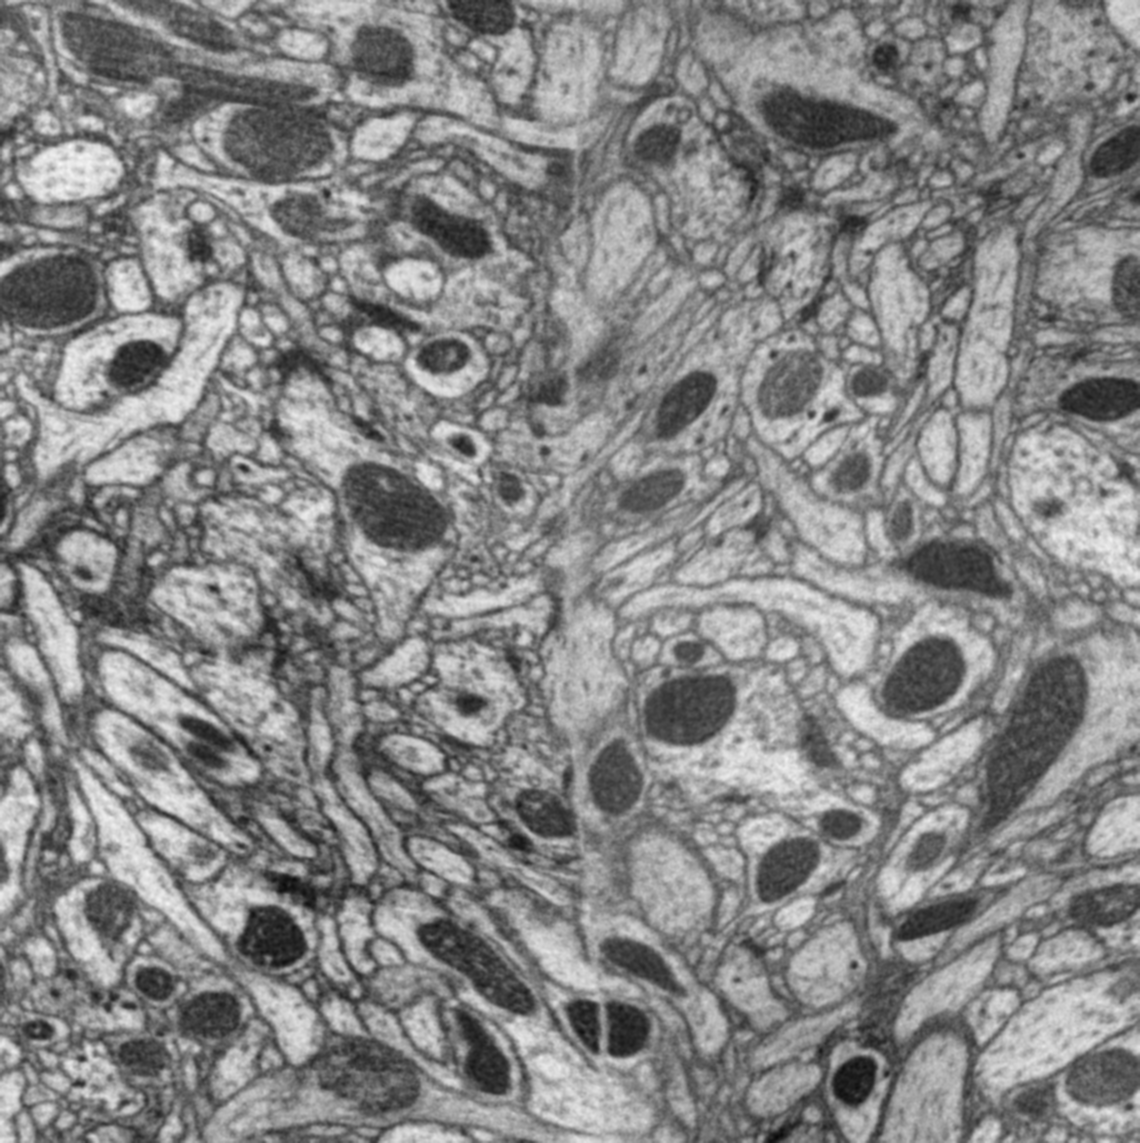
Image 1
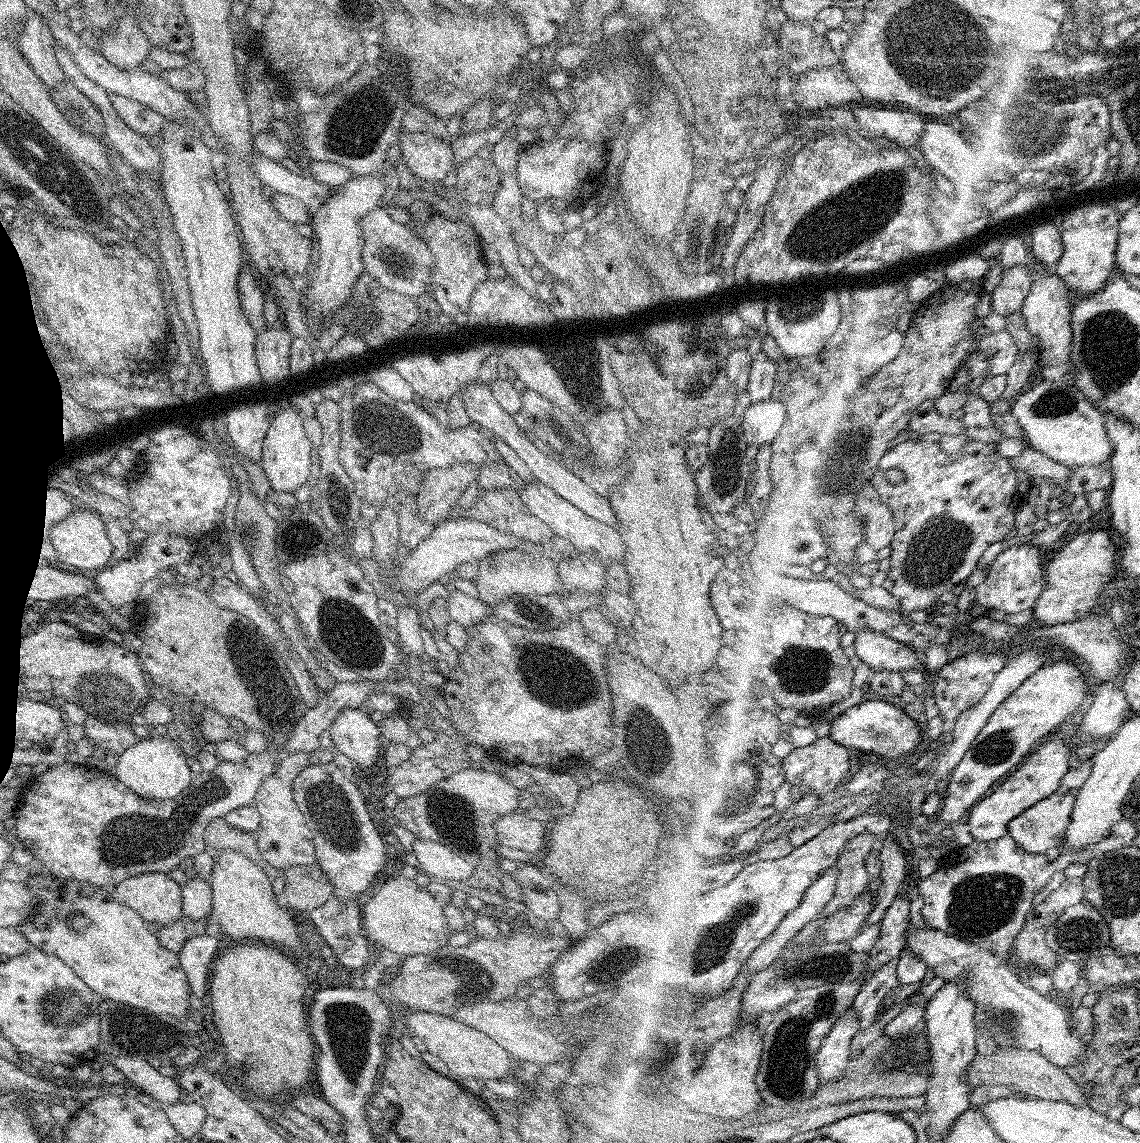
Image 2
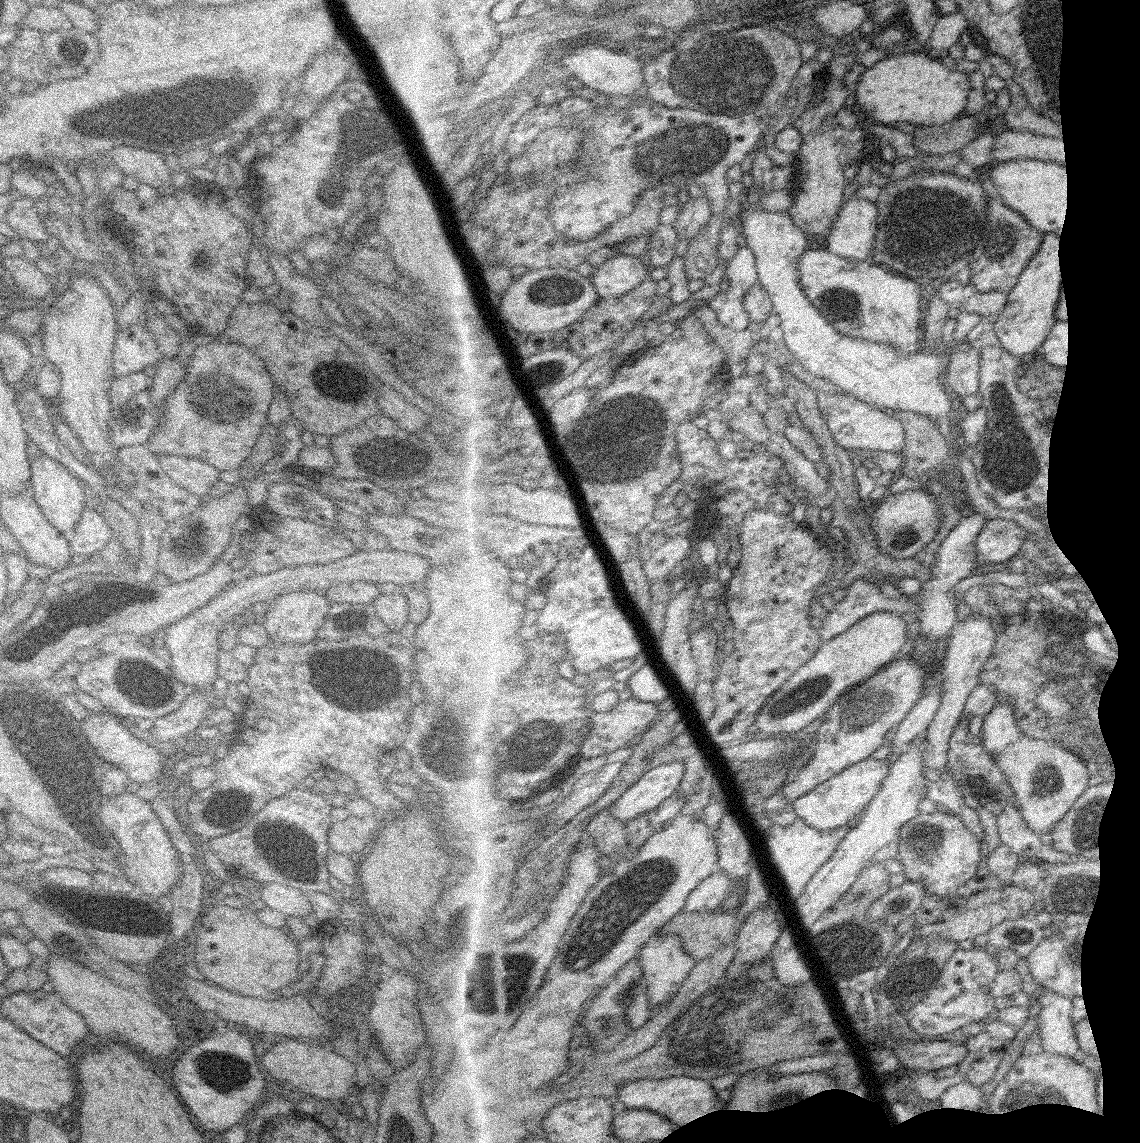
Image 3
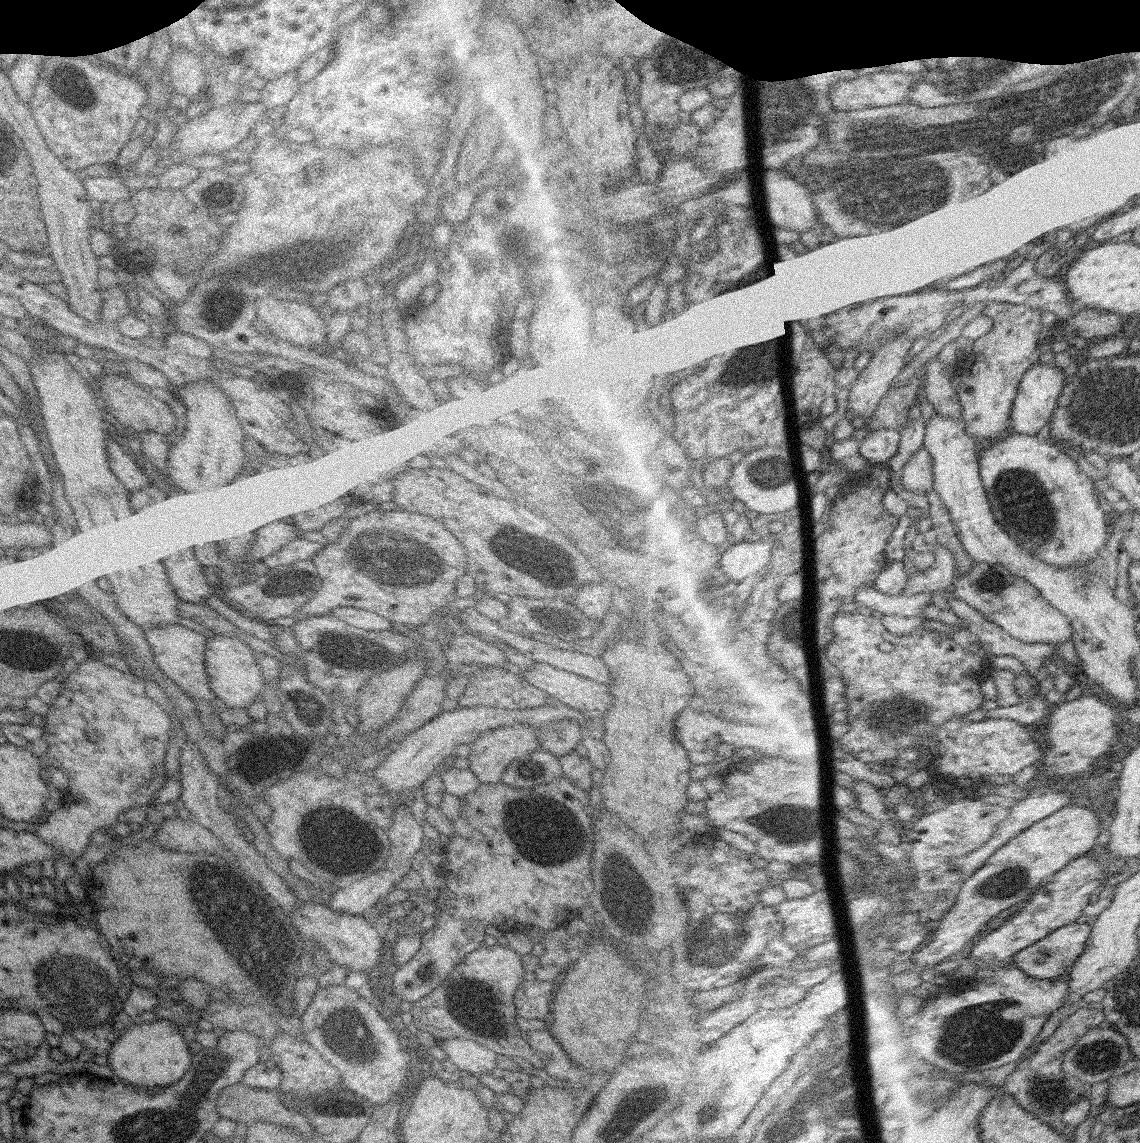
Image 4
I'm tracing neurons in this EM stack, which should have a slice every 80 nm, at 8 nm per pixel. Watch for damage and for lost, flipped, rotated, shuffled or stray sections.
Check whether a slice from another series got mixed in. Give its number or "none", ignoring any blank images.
none

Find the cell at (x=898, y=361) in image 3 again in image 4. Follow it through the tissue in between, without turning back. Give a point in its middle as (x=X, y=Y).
(x=1106, y=632)

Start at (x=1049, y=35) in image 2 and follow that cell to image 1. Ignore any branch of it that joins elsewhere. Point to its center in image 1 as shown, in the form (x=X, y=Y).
(x=303, y=46)

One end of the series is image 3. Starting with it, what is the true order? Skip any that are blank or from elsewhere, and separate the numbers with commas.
3, 1, 4, 2

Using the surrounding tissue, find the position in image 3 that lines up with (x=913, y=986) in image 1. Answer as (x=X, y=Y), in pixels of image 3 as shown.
(x=138, y=986)

